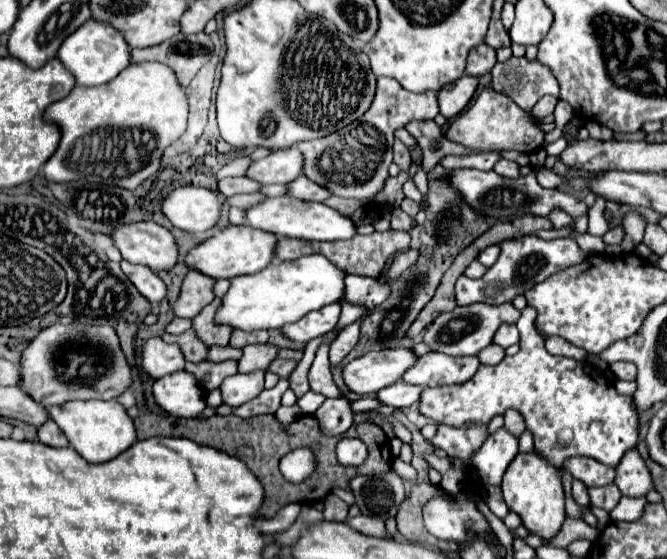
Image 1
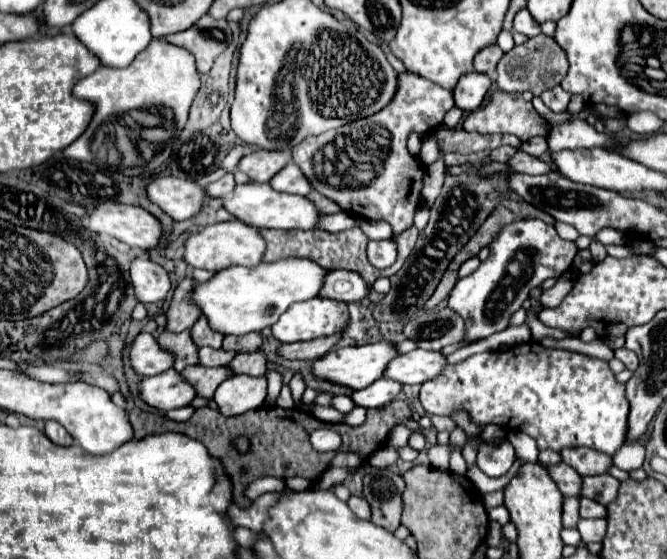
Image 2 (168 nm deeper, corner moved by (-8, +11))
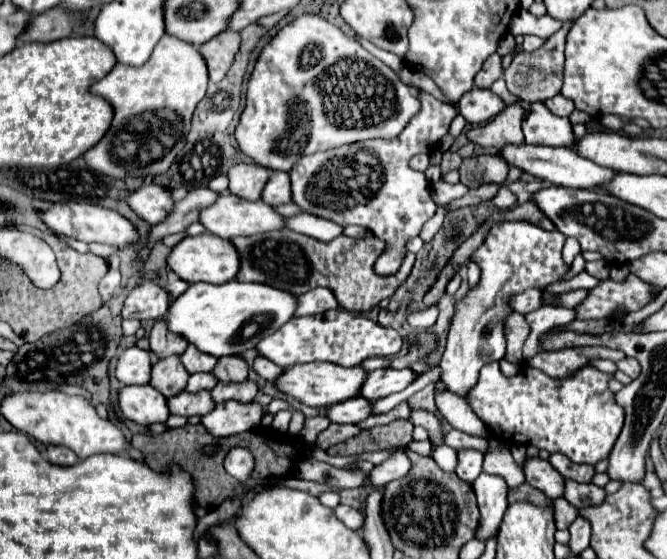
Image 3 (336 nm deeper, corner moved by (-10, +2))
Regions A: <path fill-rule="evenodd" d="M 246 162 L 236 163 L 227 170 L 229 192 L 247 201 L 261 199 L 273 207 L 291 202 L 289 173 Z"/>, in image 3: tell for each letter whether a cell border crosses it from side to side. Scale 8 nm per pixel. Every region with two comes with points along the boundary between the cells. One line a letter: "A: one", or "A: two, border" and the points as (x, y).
A: two, border (273, 171), (262, 186), (261, 198)

